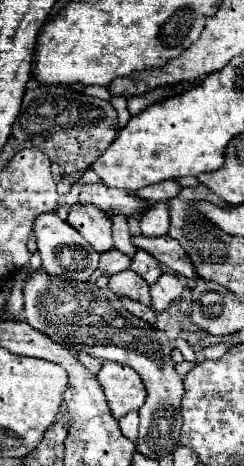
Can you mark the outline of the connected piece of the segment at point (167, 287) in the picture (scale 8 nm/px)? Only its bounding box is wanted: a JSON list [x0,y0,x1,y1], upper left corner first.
[149,273,185,313]

